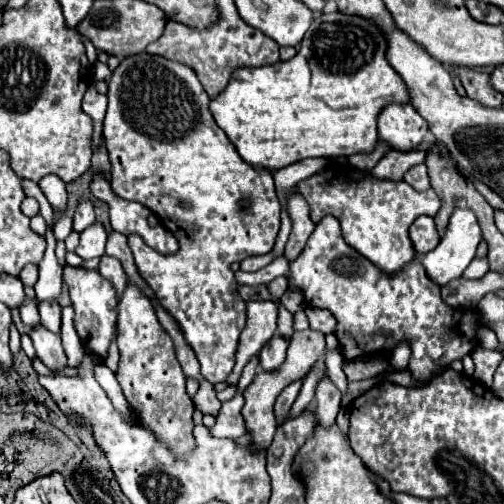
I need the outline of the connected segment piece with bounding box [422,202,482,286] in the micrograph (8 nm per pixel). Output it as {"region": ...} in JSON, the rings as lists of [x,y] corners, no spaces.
{"region":[[[456,202],[454,212],[450,214],[450,220],[448,220],[446,232],[440,238],[440,244],[432,252],[428,252],[428,254],[422,256],[422,264],[424,264],[426,272],[428,272],[428,276],[438,286],[444,286],[444,284],[448,284],[454,278],[460,278],[462,272],[466,270],[466,266],[476,256],[476,248],[478,248],[480,240],[482,240],[482,234],[480,234],[480,226],[478,226],[476,216],[472,214],[472,210],[468,210],[466,202]]]}

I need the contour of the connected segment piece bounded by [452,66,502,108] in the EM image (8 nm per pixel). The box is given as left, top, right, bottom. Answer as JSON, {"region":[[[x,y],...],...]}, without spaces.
{"region":[[[466,66],[452,68],[452,72],[454,72],[454,76],[460,78],[468,98],[472,98],[472,100],[476,100],[488,108],[500,108],[502,106],[502,94],[492,88],[488,74],[478,72],[474,68],[466,68]]]}

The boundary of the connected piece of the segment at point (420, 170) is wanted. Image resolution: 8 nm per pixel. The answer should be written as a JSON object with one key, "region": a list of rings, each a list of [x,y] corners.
{"region":[[[424,164],[412,166],[412,168],[404,174],[404,182],[408,182],[414,190],[428,190],[428,188],[430,188],[430,178],[428,178],[426,166],[424,166]]]}

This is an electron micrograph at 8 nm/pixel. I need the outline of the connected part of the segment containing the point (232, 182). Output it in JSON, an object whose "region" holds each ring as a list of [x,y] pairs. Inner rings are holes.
{"region":[[[140,52],[136,56],[128,56],[120,62],[120,66],[112,72],[110,76],[110,84],[108,84],[108,112],[106,112],[106,120],[104,120],[104,140],[106,140],[106,150],[110,154],[110,186],[112,186],[112,192],[116,196],[122,196],[124,200],[134,200],[134,202],[140,202],[142,206],[146,206],[154,216],[160,218],[160,224],[170,230],[176,238],[178,238],[178,252],[171,255],[163,255],[153,249],[143,241],[143,239],[137,234],[131,234],[128,236],[128,244],[134,254],[134,262],[138,266],[138,274],[142,274],[142,278],[146,280],[146,284],[152,288],[154,296],[158,298],[158,304],[170,312],[170,316],[176,320],[180,332],[184,334],[184,340],[190,344],[190,348],[194,350],[198,362],[200,362],[200,372],[202,376],[210,382],[210,384],[216,384],[216,382],[224,382],[228,378],[228,374],[232,372],[234,368],[234,358],[236,358],[236,346],[238,346],[238,338],[240,338],[240,332],[246,324],[246,302],[240,298],[240,294],[236,292],[238,286],[236,286],[236,280],[234,280],[234,272],[230,270],[232,262],[242,262],[244,258],[248,256],[262,256],[262,254],[268,254],[272,248],[274,248],[274,242],[276,242],[276,236],[278,236],[278,230],[280,230],[280,202],[276,198],[276,190],[274,190],[274,180],[272,180],[272,174],[270,170],[256,170],[254,166],[246,164],[236,148],[230,144],[228,136],[218,128],[218,124],[214,122],[210,110],[208,110],[208,104],[210,104],[210,96],[204,92],[198,76],[194,74],[192,68],[188,68],[186,64],[178,64],[174,60],[168,60],[168,58],[162,58],[162,56],[152,56],[148,52]],[[248,198],[250,200],[250,208],[248,210],[242,210],[240,208],[240,200]],[[182,202],[188,202],[190,208],[182,208],[180,204]]]}

